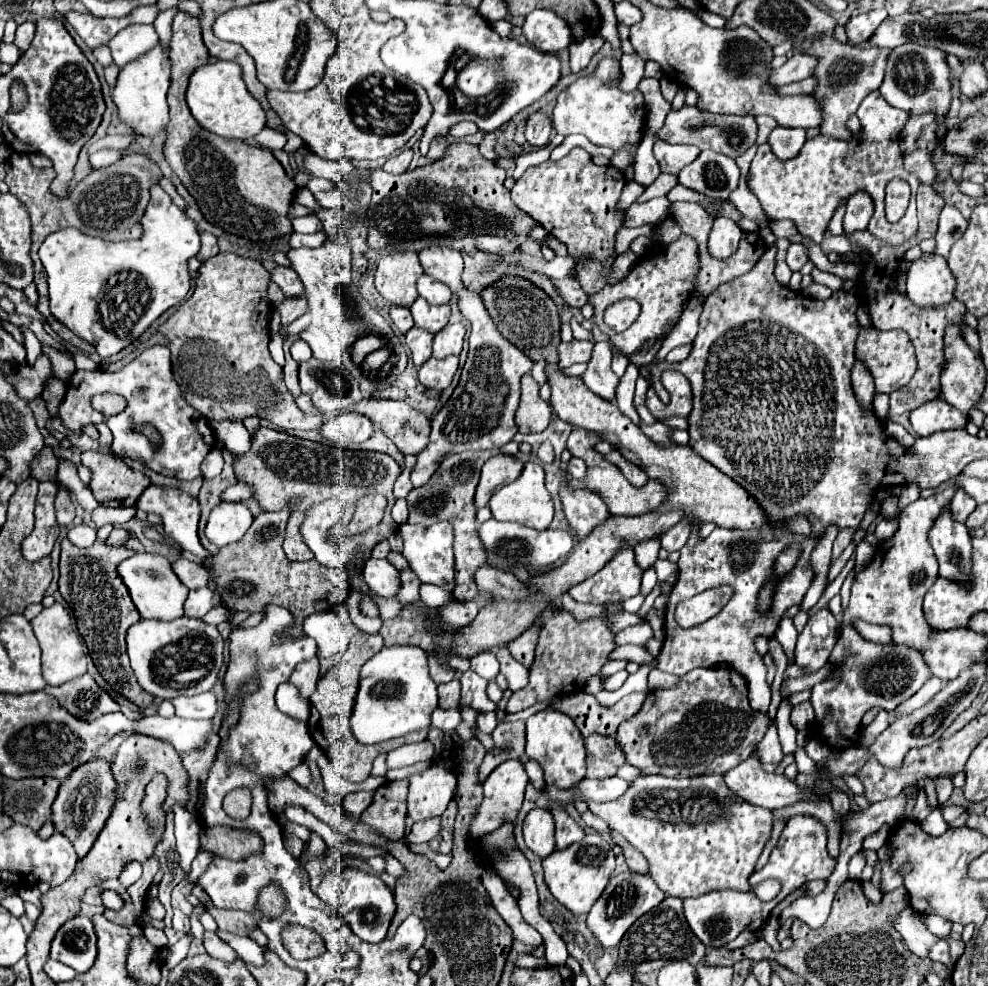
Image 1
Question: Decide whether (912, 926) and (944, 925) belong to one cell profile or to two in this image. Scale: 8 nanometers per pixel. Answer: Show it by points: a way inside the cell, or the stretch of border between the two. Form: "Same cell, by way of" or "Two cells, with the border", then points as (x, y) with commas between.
Two cells, with the border (921, 915), (920, 918), (922, 919), (924, 926), (926, 926), (926, 928), (928, 928), (928, 930), (932, 932), (932, 934), (939, 936), (941, 939)

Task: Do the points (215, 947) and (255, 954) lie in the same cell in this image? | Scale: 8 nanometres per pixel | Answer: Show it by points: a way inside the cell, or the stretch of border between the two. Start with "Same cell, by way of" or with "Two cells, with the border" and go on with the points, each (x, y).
Two cells, with the border (215, 932), (224, 942), (226, 942), (226, 944), (229, 944), (239, 954), (239, 959)

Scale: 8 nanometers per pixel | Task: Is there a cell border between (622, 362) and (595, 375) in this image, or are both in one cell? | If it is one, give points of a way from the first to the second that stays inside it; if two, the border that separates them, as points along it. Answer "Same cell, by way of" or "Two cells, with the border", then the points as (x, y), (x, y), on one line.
Two cells, with the border (611, 343), (611, 351), (613, 353), (611, 367), (613, 372), (615, 372), (619, 379)

